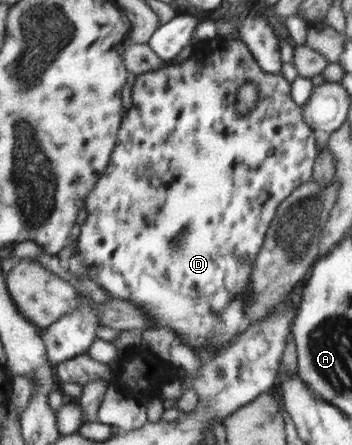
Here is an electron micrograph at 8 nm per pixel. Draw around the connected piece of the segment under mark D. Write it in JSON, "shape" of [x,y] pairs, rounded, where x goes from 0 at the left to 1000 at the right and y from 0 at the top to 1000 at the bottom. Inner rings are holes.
{"shape":[[[614,81],[605,94],[580,94],[514,142],[460,146],[438,160],[386,166],[372,196],[369,240],[352,254],[341,288],[341,326],[330,326],[330,344],[318,344],[318,371],[301,369],[307,389],[273,404],[273,425],[250,431],[250,461],[239,461],[244,490],[224,508],[213,551],[213,569],[227,573],[233,596],[250,604],[261,629],[318,670],[369,676],[384,690],[412,701],[423,715],[426,737],[483,739],[497,755],[523,764],[534,782],[580,784],[625,791],[673,757],[676,735],[696,715],[693,663],[705,654],[716,591],[727,569],[750,542],[750,528],[784,465],[801,447],[813,447],[849,416],[869,411],[886,393],[886,371],[898,353],[898,317],[886,312],[884,283],[872,279],[858,247],[830,227],[818,184],[790,164],[750,164],[688,92],[659,92]],[[688,187],[722,187],[733,196],[733,220],[719,245],[679,254],[670,238],[670,209]]]}

